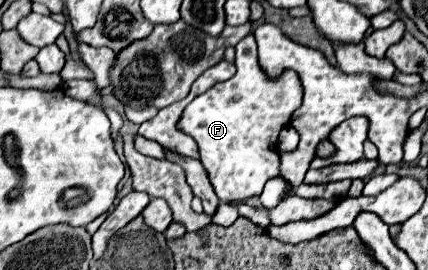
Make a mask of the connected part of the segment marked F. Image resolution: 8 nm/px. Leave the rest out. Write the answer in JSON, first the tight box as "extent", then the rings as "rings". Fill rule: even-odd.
{"extent":[180,36,302,202],"rings":[[[246,36],[236,44],[238,72],[208,92],[196,96],[180,118],[180,130],[190,134],[200,148],[200,160],[210,176],[220,202],[238,202],[260,196],[268,178],[278,176],[278,134],[290,124],[292,114],[302,104],[302,80],[296,72],[284,70],[278,78],[268,78],[258,62],[256,40]]]}

